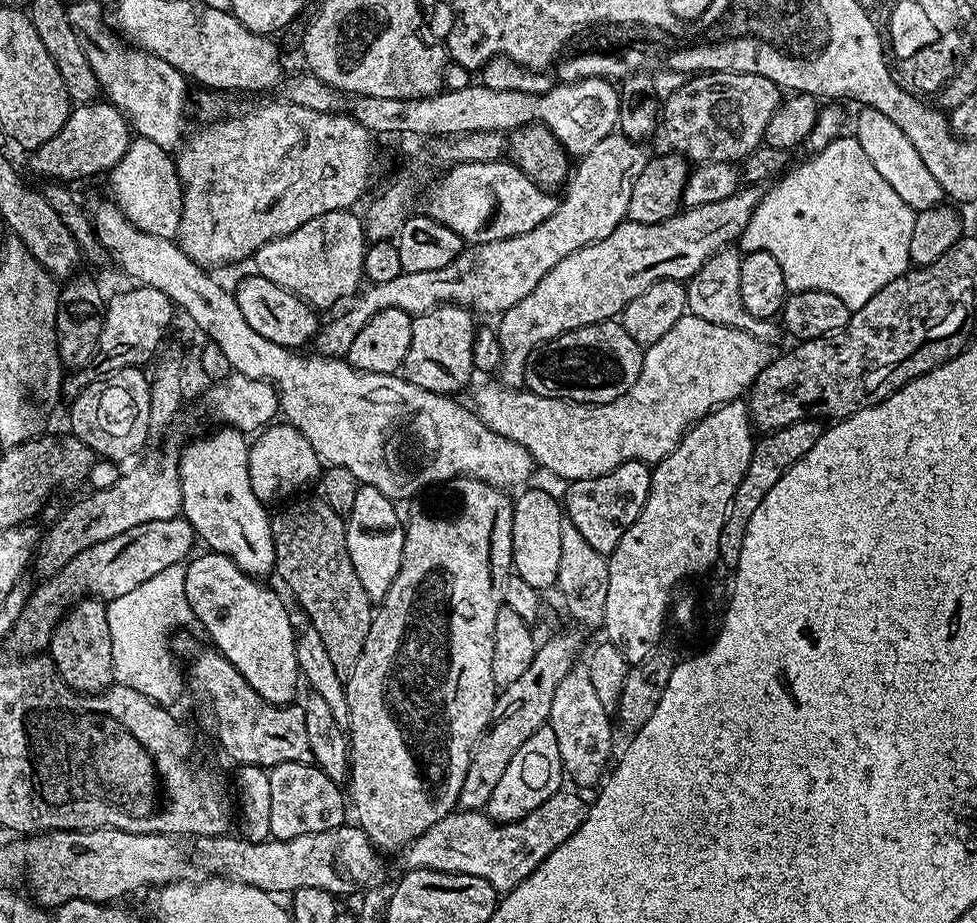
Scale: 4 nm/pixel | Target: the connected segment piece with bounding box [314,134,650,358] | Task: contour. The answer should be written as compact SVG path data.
M619 134L602 138L594 150L579 157L577 164L580 165L577 168L575 165L566 184L568 193L559 197L554 214L550 214L546 222L538 222L534 230L526 230L526 234L518 234L514 238L465 247L458 258L442 266L442 270L403 271L391 282L369 283L368 289L365 287L341 316L334 317L329 324L327 321L316 333L315 351L322 356L347 357L354 338L358 338L358 330L362 330L374 314L391 308L406 310L410 314L428 312L439 304L458 304L477 313L503 314L510 310L510 306L522 302L522 298L526 298L526 294L530 294L534 286L538 286L538 282L542 282L542 278L562 262L562 258L588 244L598 243L606 238L606 234L614 234L618 225L624 223L630 194L634 194L634 182L638 182L638 174L642 174L650 159L644 148L643 143Z

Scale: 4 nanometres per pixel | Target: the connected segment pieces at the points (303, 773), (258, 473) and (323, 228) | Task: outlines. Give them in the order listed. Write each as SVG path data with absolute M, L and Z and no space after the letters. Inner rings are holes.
M282 762L276 764L273 768L268 769L268 777L270 778L270 828L268 835L273 840L289 840L290 838L299 838L301 834L322 834L322 830L334 830L338 825L345 823L344 804L346 808L346 796L342 791L341 785L335 784L322 769L317 768L315 763L303 764L302 762Z
M273 422L251 441L248 449L248 469L250 486L254 486L256 497L271 502L275 496L284 496L311 480L313 483L322 471L322 461L314 446L293 424Z
M352 210L327 212L318 218L310 218L310 222L282 238L266 242L256 251L255 271L262 278L270 278L274 286L282 286L282 290L301 296L317 310L332 308L339 300L355 297L361 287L360 280L365 279L366 247L364 221L356 214Z

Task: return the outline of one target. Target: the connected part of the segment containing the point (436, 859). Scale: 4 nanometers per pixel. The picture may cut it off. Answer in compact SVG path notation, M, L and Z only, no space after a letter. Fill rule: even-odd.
M561 790L546 798L538 810L530 810L520 820L509 824L497 824L483 811L465 812L453 810L446 818L438 818L426 834L414 838L399 853L398 859L405 869L425 868L435 872L474 874L474 878L486 878L497 893L509 892L537 868L570 834L574 834L588 817L589 801L583 800L576 790Z

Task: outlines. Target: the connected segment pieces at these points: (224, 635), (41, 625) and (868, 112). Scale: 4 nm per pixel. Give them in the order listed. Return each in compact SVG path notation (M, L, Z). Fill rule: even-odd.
M204 550L201 556L193 555L186 564L186 598L190 602L190 610L193 617L201 624L202 627L208 631L208 636L213 640L215 651L224 656L233 666L238 670L238 674L242 674L242 678L246 678L246 682L250 682L250 686L255 690L257 696L261 700L265 700L268 704L290 704L297 699L296 697L296 683L301 683L302 677L300 675L300 667L298 666L298 658L296 657L296 631L292 628L290 622L290 608L289 605L284 605L284 600L272 588L267 588L267 583L261 582L255 576L247 576L238 565L235 564L226 554L221 552L214 552L211 550Z
M179 516L165 521L142 523L139 526L134 526L133 529L126 530L123 534L118 534L115 538L87 547L86 550L76 554L62 570L39 581L40 584L27 598L12 630L13 644L24 650L23 653L26 654L38 654L45 651L51 645L53 630L58 622L77 601L89 596L105 602L114 598L122 598L128 591L133 591L135 587L149 581L159 571L168 566L183 563L193 553L194 542L196 543L196 535L193 527L190 526L187 519Z
M863 107L860 112L854 129L856 140L870 162L874 163L878 174L894 187L894 192L916 212L941 203L945 199L944 191L934 174L927 169L926 162L919 157L918 150L911 145L910 138L881 111Z

